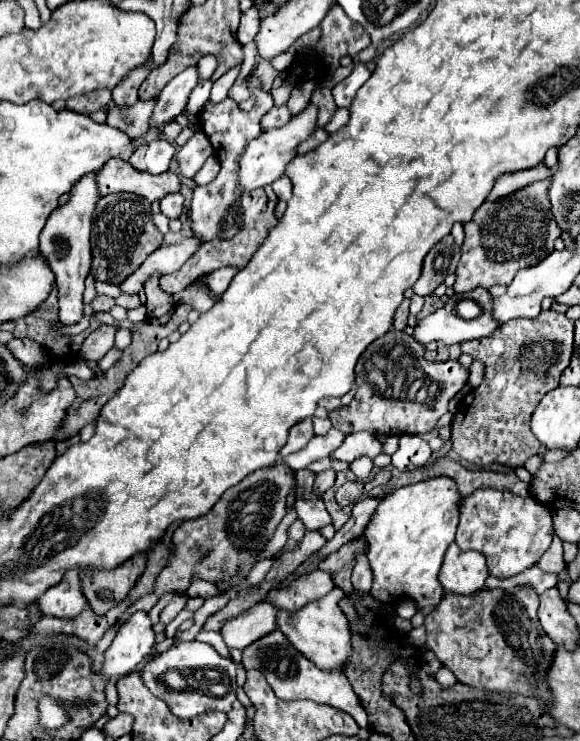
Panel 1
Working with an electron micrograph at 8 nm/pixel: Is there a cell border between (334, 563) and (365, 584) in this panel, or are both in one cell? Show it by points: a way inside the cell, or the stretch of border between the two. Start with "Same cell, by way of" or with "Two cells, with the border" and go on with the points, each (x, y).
Two cells, with the border (358, 596), (356, 593), (356, 589), (354, 589), (354, 584), (351, 580), (352, 565), (354, 565), (354, 555), (356, 555), (356, 553), (364, 555)

